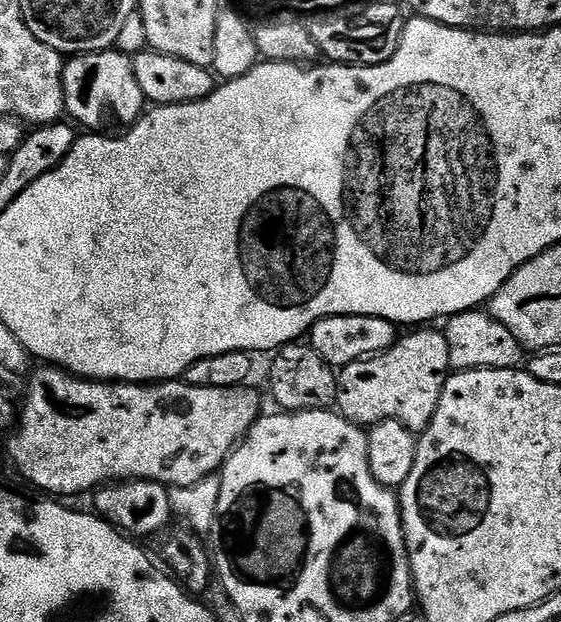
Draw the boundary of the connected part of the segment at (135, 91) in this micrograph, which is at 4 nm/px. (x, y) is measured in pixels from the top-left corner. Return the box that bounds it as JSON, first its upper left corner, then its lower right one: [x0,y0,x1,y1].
[61,48,147,131]

